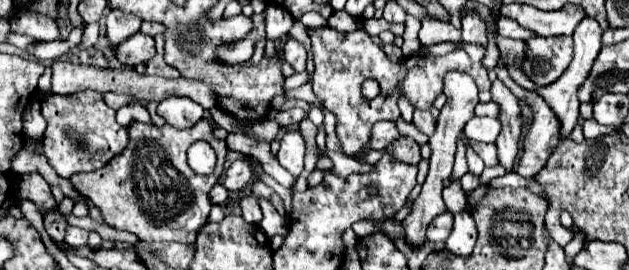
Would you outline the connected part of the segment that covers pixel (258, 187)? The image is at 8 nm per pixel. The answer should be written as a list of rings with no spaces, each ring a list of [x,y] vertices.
[[[254,181],[250,193],[252,193],[252,197],[256,197],[258,201],[260,201],[260,199],[268,199],[268,201],[272,201],[272,205],[276,207],[276,211],[278,211],[280,215],[286,215],[284,205],[282,205],[282,199],[280,199],[280,197],[278,197],[270,187],[266,187],[263,182]]]

